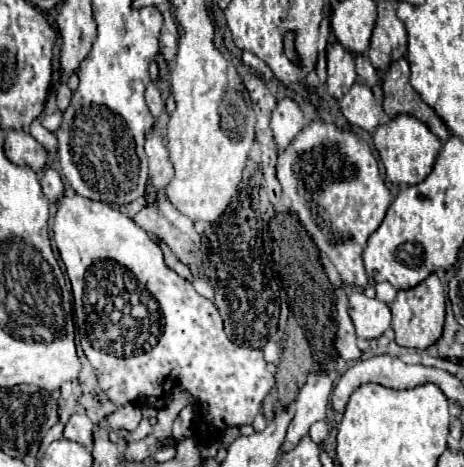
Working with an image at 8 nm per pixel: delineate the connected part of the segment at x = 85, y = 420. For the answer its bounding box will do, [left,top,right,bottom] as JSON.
[64,414,94,450]

